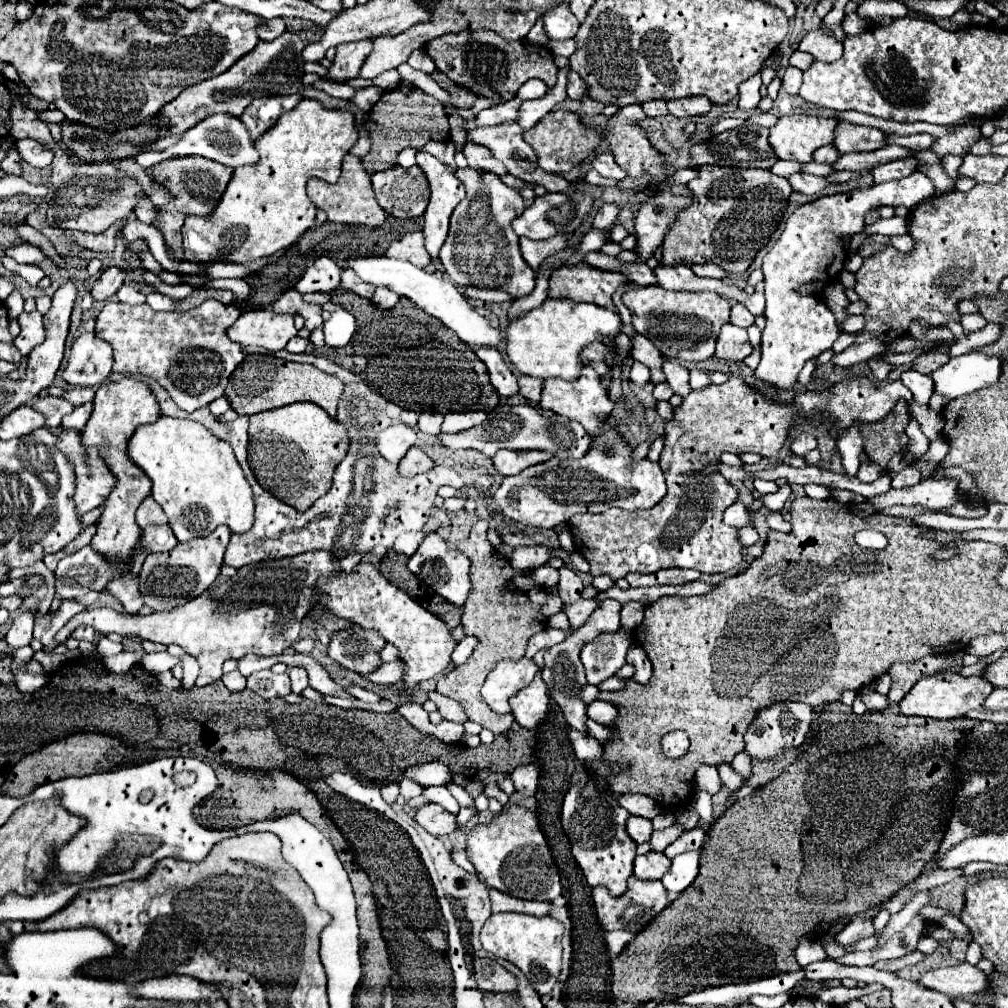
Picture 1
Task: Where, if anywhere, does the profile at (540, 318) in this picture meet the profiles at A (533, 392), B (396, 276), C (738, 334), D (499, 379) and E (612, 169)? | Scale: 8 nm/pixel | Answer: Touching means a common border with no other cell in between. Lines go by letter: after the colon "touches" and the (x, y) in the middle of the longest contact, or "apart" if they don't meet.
A: touches (532, 376)
B: touches (502, 338)
C: apart
D: touches (505, 358)
E: apart

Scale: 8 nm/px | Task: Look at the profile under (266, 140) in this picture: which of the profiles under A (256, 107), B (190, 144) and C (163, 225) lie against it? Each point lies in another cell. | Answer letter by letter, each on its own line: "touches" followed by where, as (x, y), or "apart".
A: touches (278, 120)
B: touches (253, 163)
C: touches (202, 216)

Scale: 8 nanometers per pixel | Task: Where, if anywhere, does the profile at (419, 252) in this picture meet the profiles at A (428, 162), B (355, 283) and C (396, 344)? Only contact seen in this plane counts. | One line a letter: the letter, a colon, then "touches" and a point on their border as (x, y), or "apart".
A: touches (424, 246)
B: apart
C: apart

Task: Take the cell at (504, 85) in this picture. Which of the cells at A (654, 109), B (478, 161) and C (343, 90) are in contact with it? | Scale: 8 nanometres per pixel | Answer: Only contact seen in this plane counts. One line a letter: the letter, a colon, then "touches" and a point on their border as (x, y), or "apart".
A: apart
B: apart
C: apart

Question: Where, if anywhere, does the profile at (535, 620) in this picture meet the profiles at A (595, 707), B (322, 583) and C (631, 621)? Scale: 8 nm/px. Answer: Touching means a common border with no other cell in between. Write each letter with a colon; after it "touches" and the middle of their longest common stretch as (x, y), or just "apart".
A: apart
B: touches (443, 672)
C: apart

